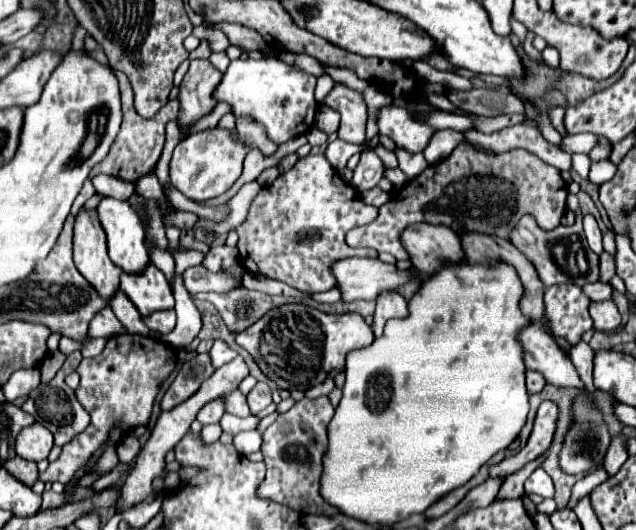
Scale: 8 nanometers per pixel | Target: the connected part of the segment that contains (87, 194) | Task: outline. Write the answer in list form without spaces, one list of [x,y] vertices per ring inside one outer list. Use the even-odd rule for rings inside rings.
[[[87,179],[78,194],[77,198],[75,199],[70,213],[73,216],[76,216],[78,212],[80,211],[81,207],[84,205],[84,203],[87,201],[87,199],[91,198],[96,193],[96,190],[93,186],[92,180]]]

